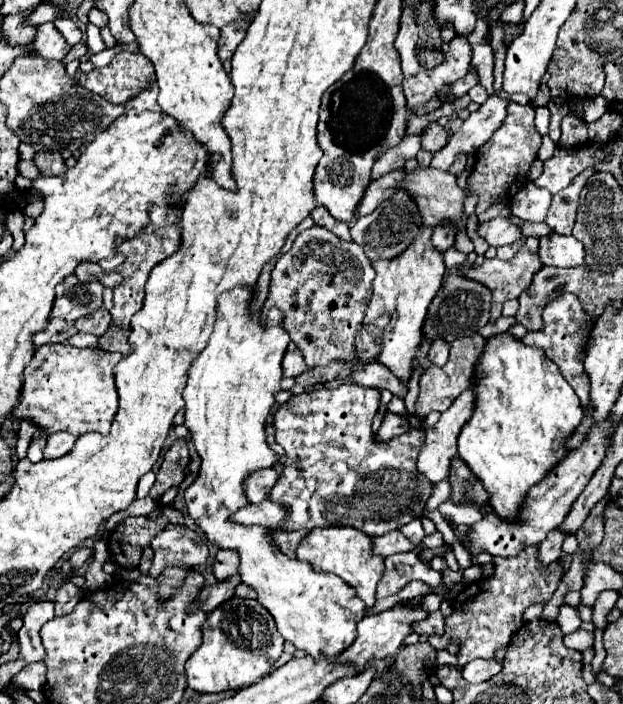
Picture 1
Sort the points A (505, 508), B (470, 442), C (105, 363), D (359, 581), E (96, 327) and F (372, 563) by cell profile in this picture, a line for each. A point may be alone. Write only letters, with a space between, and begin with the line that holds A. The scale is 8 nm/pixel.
A B
C
D F
E

